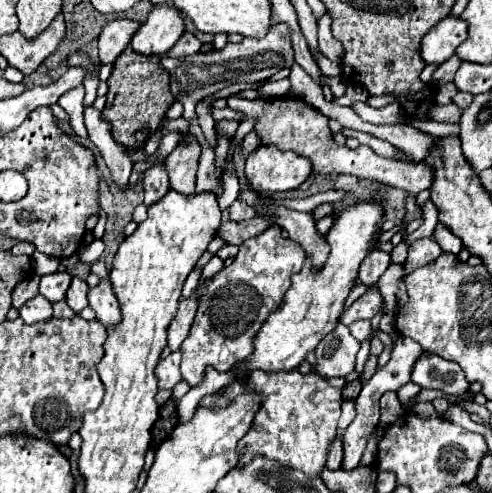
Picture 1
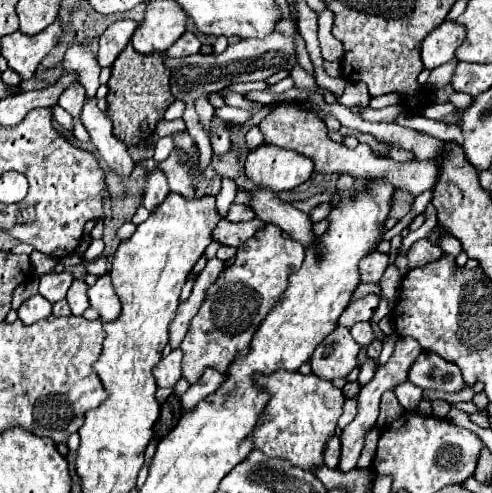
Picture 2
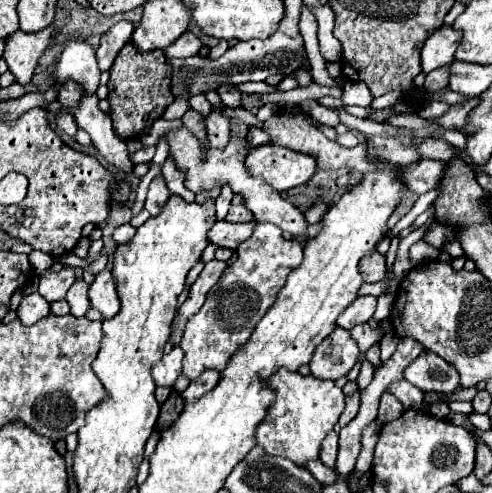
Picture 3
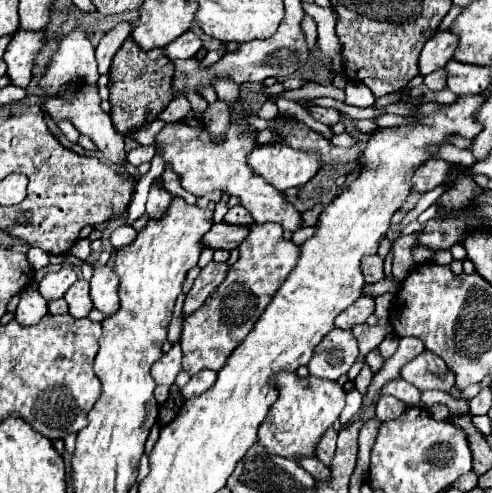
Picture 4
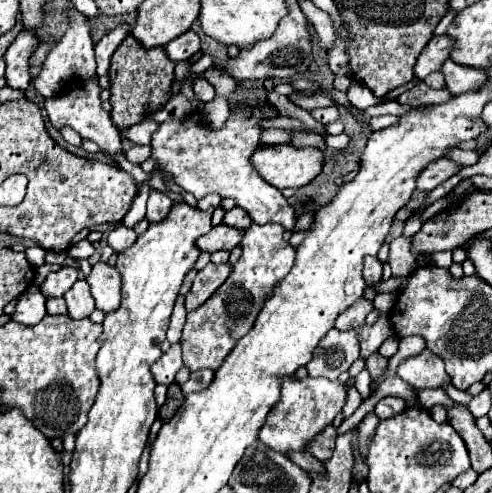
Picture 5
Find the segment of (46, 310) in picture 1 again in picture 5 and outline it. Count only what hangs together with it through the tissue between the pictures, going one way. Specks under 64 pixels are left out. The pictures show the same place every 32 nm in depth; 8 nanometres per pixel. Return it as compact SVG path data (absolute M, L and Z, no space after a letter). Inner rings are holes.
M30 286L26 292L20 294L16 302L16 310L12 312L10 320L16 320L24 326L34 326L46 316L46 298L42 296L38 286Z

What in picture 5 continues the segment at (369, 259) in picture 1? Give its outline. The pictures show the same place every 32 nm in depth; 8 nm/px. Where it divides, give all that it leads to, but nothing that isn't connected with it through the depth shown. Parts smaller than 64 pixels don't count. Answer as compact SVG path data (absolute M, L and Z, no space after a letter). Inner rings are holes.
M366 256L364 258L364 270L362 276L366 280L366 284L378 284L382 278L382 264L376 256Z

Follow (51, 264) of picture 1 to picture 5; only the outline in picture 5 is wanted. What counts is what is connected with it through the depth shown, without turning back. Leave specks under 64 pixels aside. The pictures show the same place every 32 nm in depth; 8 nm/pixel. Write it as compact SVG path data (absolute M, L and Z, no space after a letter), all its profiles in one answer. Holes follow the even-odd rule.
M30 246L30 248L26 248L24 254L26 254L26 258L28 258L28 262L30 262L32 266L44 264L44 254L46 254L46 250L40 248L40 246Z

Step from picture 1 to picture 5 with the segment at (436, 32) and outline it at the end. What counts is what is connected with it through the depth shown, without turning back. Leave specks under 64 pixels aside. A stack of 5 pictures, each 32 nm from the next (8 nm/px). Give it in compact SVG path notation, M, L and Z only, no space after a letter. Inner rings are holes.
M438 36L432 38L424 52L420 54L420 58L416 60L416 68L414 68L414 80L424 80L428 74L440 70L440 66L444 64L444 60L448 58L452 48L452 40L448 36Z

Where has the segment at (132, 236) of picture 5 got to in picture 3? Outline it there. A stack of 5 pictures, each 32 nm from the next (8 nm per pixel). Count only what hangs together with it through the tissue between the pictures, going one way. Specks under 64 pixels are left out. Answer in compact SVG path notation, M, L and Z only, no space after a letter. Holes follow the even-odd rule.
M124 224L124 226L120 226L120 228L116 228L116 230L114 230L112 238L114 238L114 242L120 246L120 244L124 244L124 242L132 240L132 236L134 236L134 234L136 234L136 228L134 228L132 224Z

